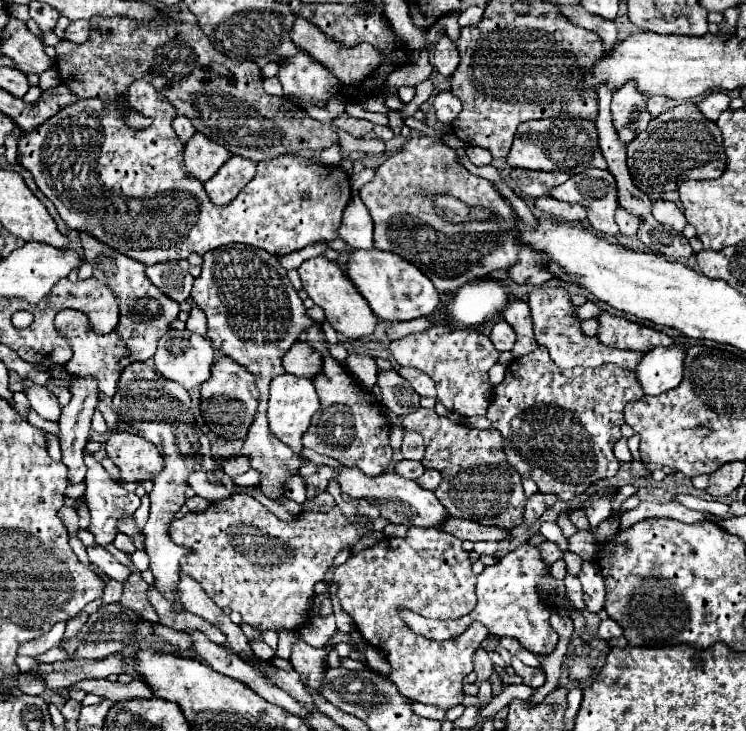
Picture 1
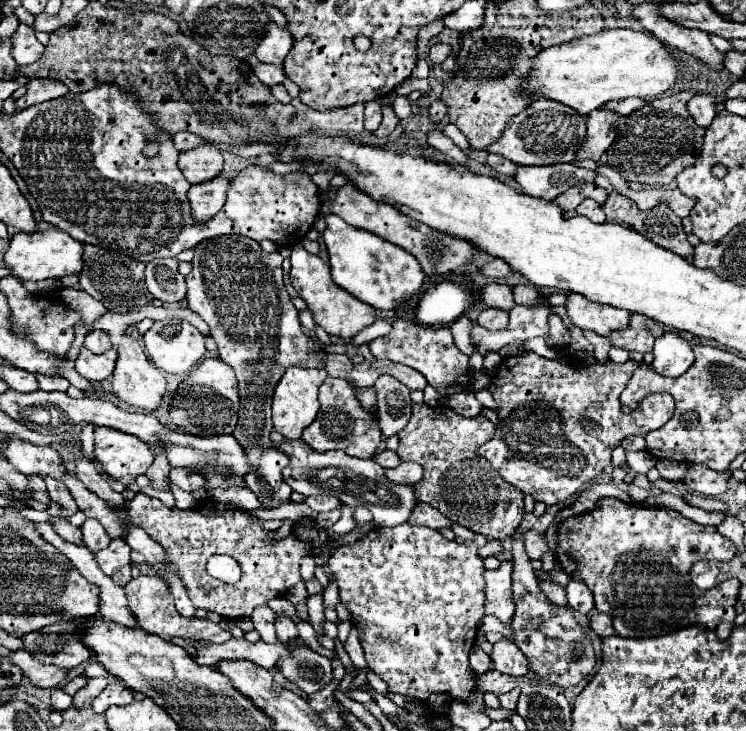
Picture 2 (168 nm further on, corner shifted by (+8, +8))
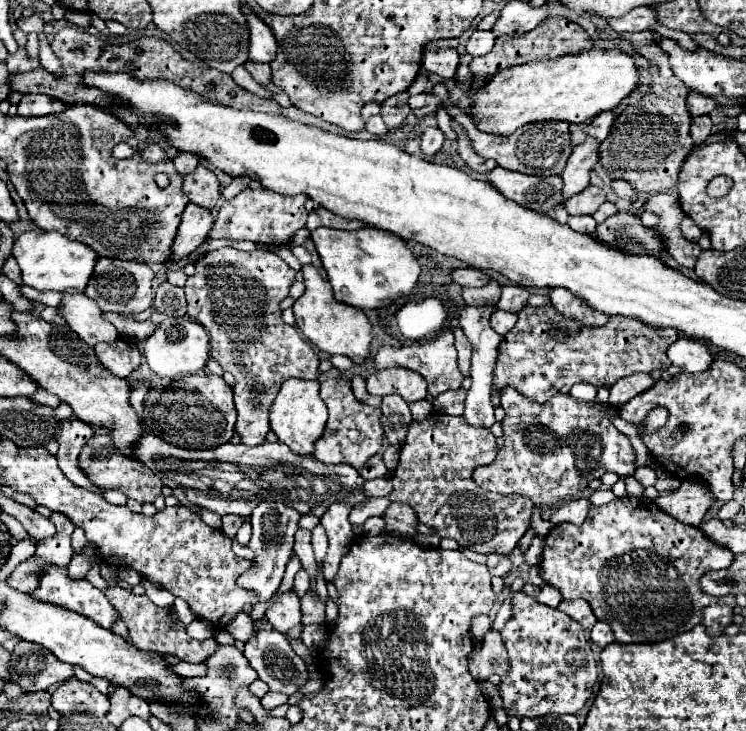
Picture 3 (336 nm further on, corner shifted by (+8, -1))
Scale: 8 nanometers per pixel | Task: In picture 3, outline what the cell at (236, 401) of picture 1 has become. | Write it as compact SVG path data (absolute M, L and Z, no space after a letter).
M190 374L168 386L154 386L144 398L142 422L146 430L158 434L168 444L188 450L208 450L230 442L234 436L236 408L232 402L232 388L222 376Z

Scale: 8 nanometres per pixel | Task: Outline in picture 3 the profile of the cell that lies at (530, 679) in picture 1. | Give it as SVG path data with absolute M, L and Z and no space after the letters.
M488 630L480 644L480 652L468 656L468 670L478 682L482 682L492 674L506 674L506 666L510 666L510 662L506 658L506 648L500 632Z

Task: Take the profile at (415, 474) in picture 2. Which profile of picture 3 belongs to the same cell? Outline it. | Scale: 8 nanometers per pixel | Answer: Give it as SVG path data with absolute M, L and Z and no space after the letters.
M376 478L376 480L368 480L362 486L362 492L366 496L388 496L392 490L392 482L386 478Z

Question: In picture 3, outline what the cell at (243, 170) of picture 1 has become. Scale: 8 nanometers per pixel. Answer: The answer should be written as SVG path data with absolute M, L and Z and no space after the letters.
M190 202L182 214L174 244L170 246L170 262L180 262L188 254L192 254L208 238L212 224L212 212L202 210L200 206L194 206Z

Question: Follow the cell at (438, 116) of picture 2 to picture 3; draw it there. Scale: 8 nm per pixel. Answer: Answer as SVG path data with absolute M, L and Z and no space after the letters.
M432 126L432 128L426 128L420 136L420 150L426 154L426 156L436 156L440 150L442 150L442 142L444 142L444 134L440 128Z

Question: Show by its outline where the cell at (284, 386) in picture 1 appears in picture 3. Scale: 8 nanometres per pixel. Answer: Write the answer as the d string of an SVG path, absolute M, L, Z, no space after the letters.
M290 378L280 386L278 396L270 406L270 430L278 436L282 444L286 444L296 454L314 454L314 444L324 434L328 412L326 404L318 396L318 390L320 390L318 380Z

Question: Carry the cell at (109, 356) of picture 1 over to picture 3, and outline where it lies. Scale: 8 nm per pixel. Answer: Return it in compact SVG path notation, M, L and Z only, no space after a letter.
M118 338L112 344L98 344L94 346L98 352L98 358L102 366L112 370L118 376L130 376L142 362L142 354L134 342L126 342L124 338Z

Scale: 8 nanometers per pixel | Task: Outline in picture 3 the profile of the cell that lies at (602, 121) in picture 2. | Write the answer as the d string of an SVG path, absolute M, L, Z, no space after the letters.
M588 138L584 144L576 146L570 154L560 178L564 182L562 186L562 202L570 200L574 194L580 194L590 184L590 172L594 164L598 162L598 144L592 138Z

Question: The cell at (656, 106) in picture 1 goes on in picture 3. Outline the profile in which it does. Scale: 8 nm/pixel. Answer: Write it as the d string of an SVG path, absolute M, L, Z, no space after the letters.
M602 112L602 114L598 114L598 118L594 118L594 120L584 128L584 132L586 132L590 138L596 138L596 140L602 142L602 140L608 136L614 118L616 118L614 112Z

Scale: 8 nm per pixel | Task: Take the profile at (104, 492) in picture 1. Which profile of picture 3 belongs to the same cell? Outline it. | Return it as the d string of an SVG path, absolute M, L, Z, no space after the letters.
M88 544L84 554L74 554L70 566L68 566L68 576L72 580L82 580L86 576L86 572L92 568L92 564L96 562L98 554L94 554L94 546Z

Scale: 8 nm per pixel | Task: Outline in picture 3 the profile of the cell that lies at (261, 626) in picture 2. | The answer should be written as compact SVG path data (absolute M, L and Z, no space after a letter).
M240 612L232 622L230 626L226 626L226 630L236 638L236 640L242 640L246 642L252 632L254 632L254 620L250 616L246 616L246 612Z

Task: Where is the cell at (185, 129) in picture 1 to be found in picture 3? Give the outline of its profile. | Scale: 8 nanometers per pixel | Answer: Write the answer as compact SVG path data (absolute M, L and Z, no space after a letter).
M178 154L178 156L174 158L176 172L178 172L182 178L188 176L190 172L194 172L194 168L198 166L198 162L200 162L200 158L194 158L192 154Z

